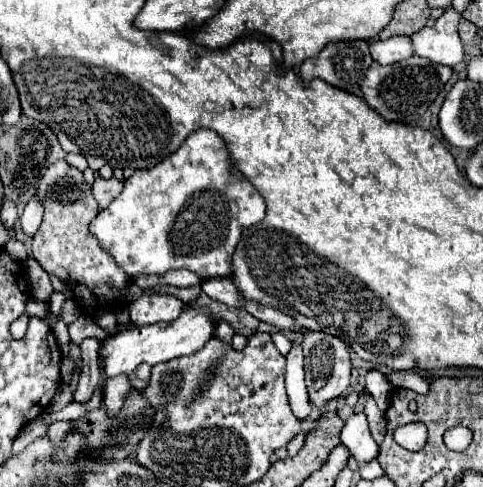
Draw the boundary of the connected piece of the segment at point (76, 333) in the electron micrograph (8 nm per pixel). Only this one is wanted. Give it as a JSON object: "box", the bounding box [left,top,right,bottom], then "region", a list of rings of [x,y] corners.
{"box":[68,317,104,345],"region":[[[78,317],[72,325],[68,325],[68,331],[70,331],[70,341],[76,345],[80,345],[80,341],[86,337],[102,339],[104,335],[96,325],[96,321],[92,321],[92,317]]]}

